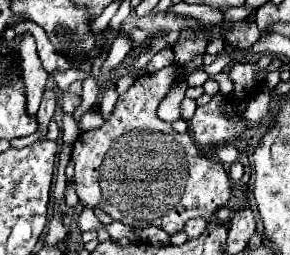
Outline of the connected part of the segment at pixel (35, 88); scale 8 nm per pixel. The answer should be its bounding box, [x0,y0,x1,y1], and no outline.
[19,32,47,116]

